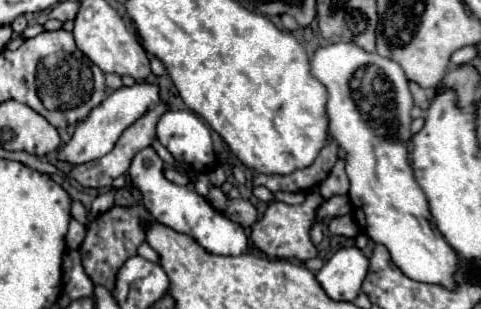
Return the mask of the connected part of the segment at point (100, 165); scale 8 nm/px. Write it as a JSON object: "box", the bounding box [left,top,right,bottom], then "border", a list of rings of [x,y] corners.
{"box":[71,102,169,188],"border":[[[159,102],[155,108],[151,108],[145,116],[141,116],[135,124],[131,124],[131,126],[119,136],[117,144],[113,146],[113,150],[111,150],[109,154],[105,154],[105,156],[99,158],[99,160],[93,160],[93,162],[89,162],[89,164],[73,166],[73,168],[71,168],[71,176],[73,176],[81,186],[89,186],[89,188],[105,188],[105,186],[111,186],[111,182],[113,182],[117,176],[121,176],[121,174],[125,174],[125,172],[129,170],[129,164],[131,164],[133,156],[135,156],[139,150],[151,146],[151,142],[155,140],[157,120],[161,118],[161,114],[163,114],[165,110],[169,110],[169,106],[163,104],[163,102]]]}

